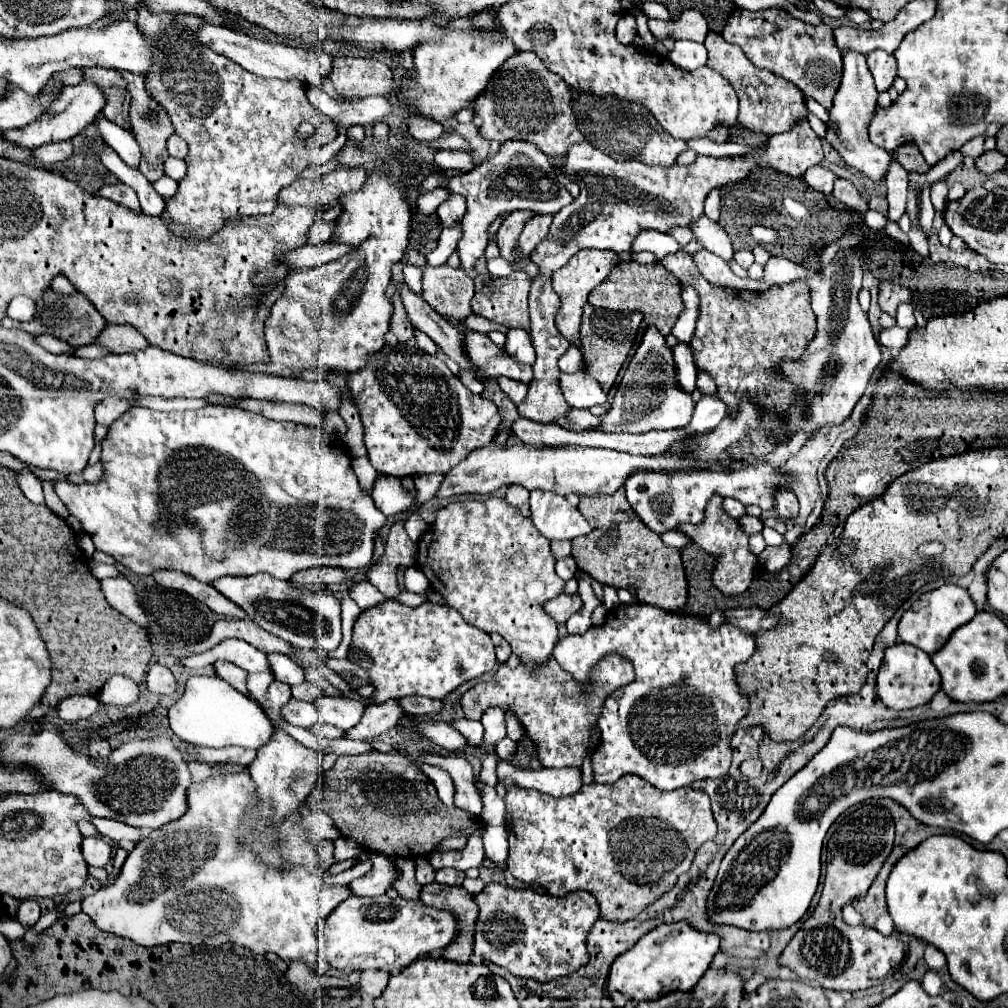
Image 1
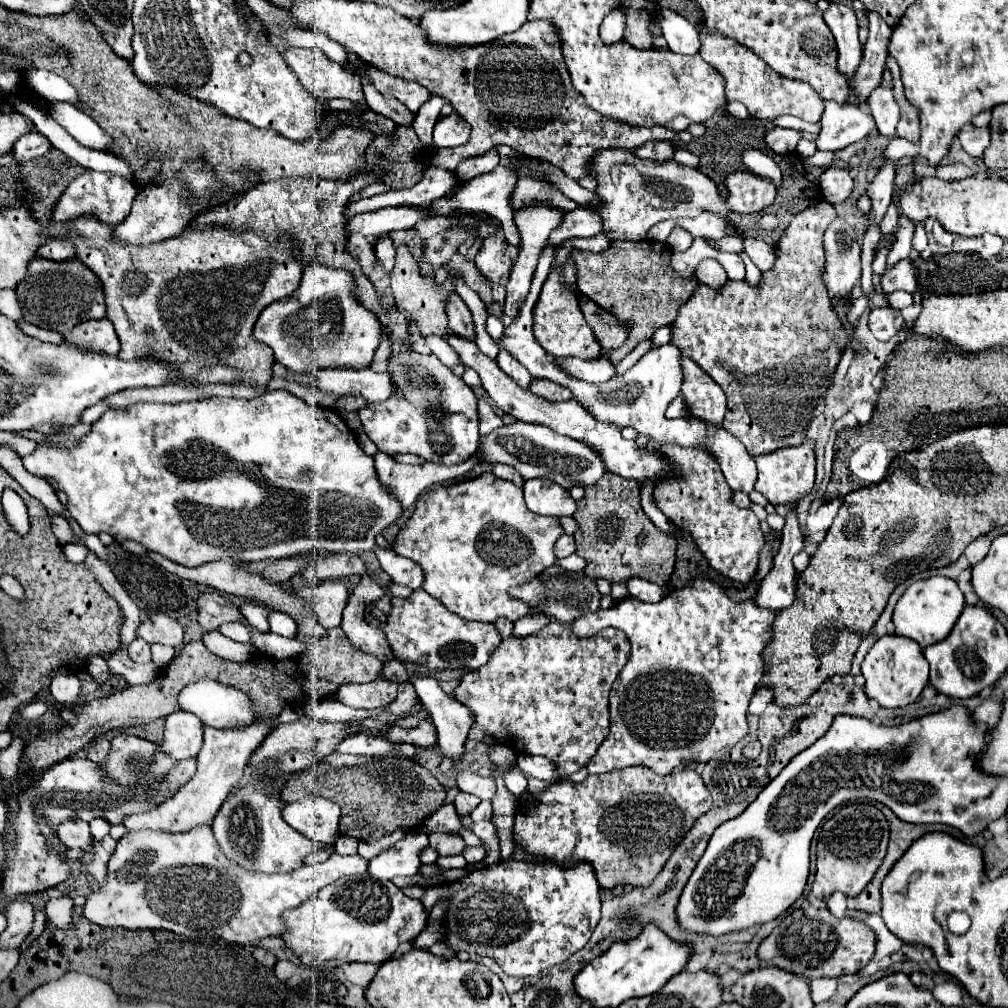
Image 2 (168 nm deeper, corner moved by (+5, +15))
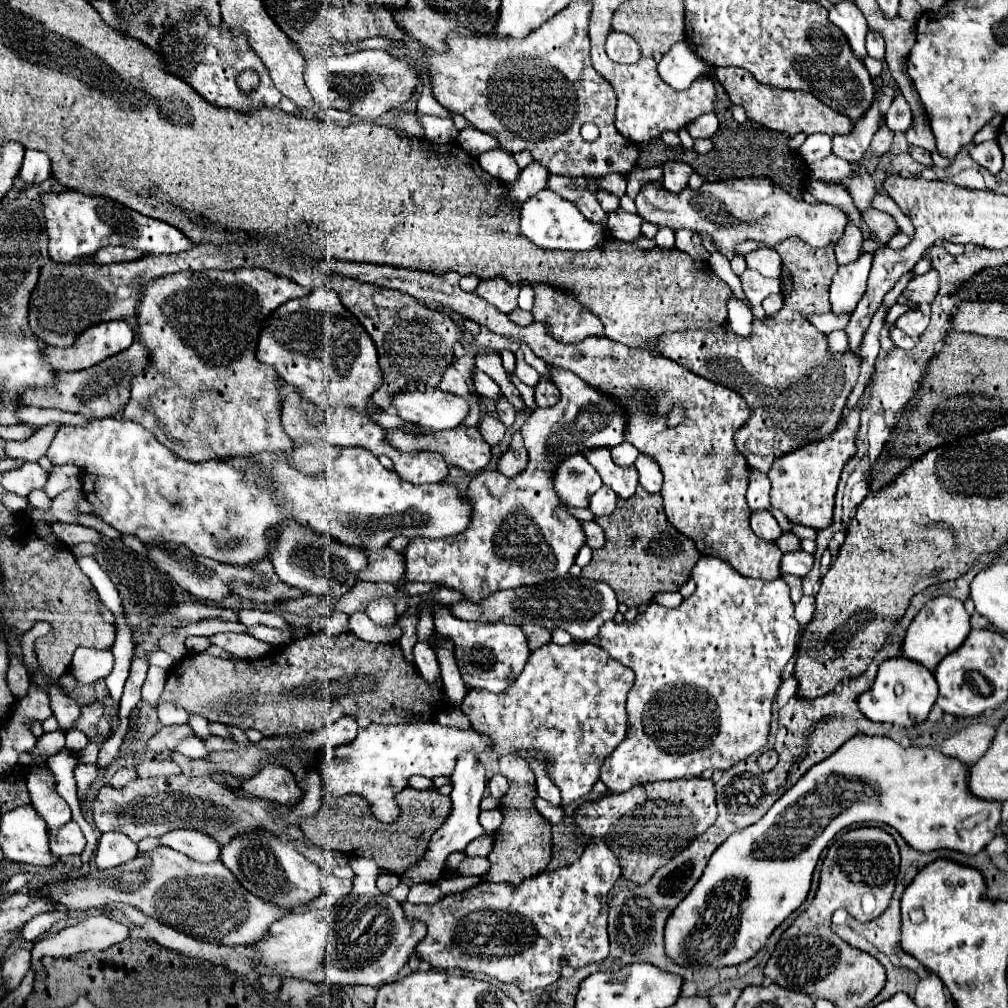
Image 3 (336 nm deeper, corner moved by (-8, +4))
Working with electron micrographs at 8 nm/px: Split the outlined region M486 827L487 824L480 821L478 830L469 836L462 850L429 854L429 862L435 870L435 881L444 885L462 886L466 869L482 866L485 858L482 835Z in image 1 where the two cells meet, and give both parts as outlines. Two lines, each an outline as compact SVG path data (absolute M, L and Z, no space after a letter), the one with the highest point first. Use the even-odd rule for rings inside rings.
M480 821L478 830L469 836L466 847L462 850L429 854L429 862L434 870L453 868L466 872L466 869L480 868L485 858L482 835L486 827L487 824Z
M443 868L435 870L435 881L444 885L462 886L464 878L466 878L466 875L459 869Z

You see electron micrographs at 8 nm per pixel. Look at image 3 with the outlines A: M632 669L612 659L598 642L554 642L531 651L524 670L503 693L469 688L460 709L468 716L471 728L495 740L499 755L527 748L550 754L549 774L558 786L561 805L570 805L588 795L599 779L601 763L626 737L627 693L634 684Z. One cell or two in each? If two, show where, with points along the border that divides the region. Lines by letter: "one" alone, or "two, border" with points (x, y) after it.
A: one

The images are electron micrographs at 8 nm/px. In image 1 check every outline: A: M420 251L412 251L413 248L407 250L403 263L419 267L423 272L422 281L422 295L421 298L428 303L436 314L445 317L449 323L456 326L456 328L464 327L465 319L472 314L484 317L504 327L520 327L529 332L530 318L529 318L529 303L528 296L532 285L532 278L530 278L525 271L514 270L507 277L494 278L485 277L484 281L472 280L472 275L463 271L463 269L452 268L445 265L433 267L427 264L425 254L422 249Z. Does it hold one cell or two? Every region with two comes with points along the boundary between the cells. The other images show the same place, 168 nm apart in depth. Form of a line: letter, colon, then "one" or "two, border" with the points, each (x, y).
A: two, border (474, 283), (474, 292), (470, 301), (470, 308), (473, 313)

